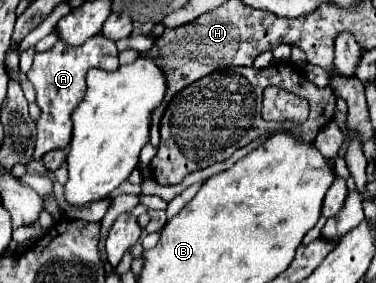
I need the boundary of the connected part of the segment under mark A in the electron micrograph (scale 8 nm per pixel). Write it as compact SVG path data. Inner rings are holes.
M95 35L79 47L65 45L65 41L57 41L53 49L45 53L37 53L33 59L33 67L27 73L27 79L33 83L37 91L37 105L41 107L41 117L37 121L37 143L33 159L41 161L47 151L65 149L71 143L71 113L83 101L87 83L85 75L91 67L99 67L105 71L115 71L119 67L119 49L115 41L109 41L103 35Z

